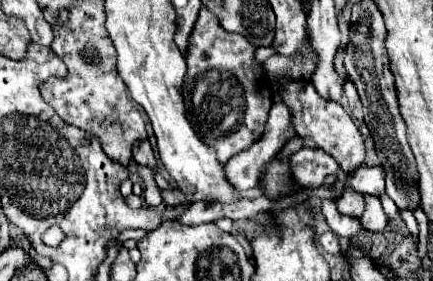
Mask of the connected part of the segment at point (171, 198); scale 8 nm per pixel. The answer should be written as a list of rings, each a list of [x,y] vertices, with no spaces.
[[[174,189],[174,191],[162,191],[162,201],[164,201],[168,207],[176,207],[176,205],[186,203],[186,197],[184,197],[184,193],[180,193],[178,189]]]

